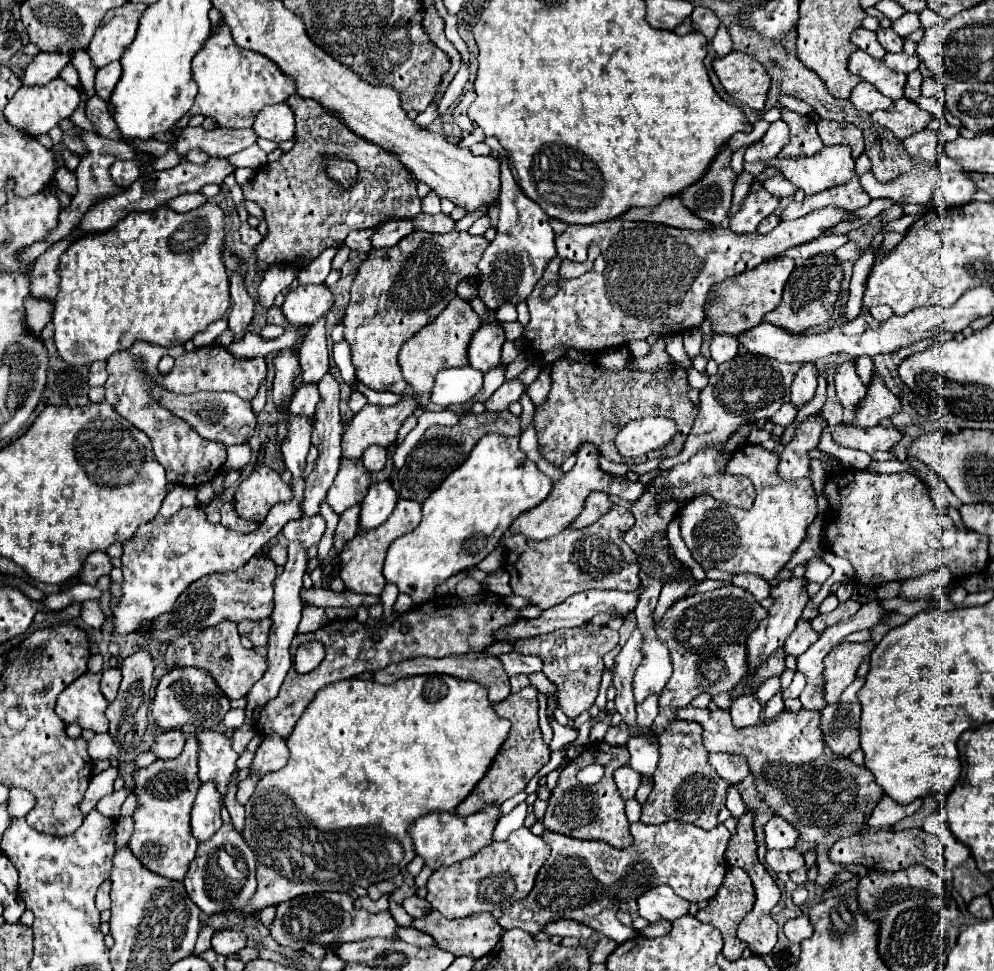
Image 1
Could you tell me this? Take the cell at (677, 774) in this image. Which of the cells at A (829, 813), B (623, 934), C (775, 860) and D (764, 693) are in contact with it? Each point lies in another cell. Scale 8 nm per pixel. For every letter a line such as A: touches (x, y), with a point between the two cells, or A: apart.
A: touches (701, 731)
B: touches (682, 821)
C: apart
D: apart

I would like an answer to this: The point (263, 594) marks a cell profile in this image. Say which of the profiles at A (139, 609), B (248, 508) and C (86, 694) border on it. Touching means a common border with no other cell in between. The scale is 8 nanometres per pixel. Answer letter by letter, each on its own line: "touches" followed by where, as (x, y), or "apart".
A: touches (199, 579)
B: apart
C: apart

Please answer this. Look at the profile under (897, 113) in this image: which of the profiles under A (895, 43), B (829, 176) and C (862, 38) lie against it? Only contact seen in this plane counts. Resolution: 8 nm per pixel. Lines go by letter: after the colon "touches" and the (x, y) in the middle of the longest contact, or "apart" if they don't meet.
A: apart
B: apart
C: apart

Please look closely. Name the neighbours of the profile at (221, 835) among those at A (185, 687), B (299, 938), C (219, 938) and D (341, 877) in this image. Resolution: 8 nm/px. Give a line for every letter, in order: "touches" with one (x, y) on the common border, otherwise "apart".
A: apart
B: apart
C: apart
D: touches (255, 880)

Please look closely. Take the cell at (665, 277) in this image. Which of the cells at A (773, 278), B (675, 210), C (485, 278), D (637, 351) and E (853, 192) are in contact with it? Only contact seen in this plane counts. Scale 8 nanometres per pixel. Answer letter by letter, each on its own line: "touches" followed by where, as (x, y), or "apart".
A: touches (741, 273)
B: touches (661, 223)
C: touches (546, 268)
D: touches (636, 339)
E: touches (816, 210)

